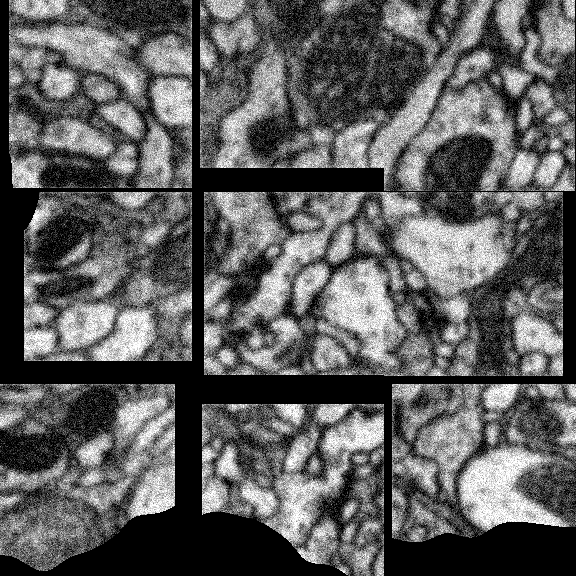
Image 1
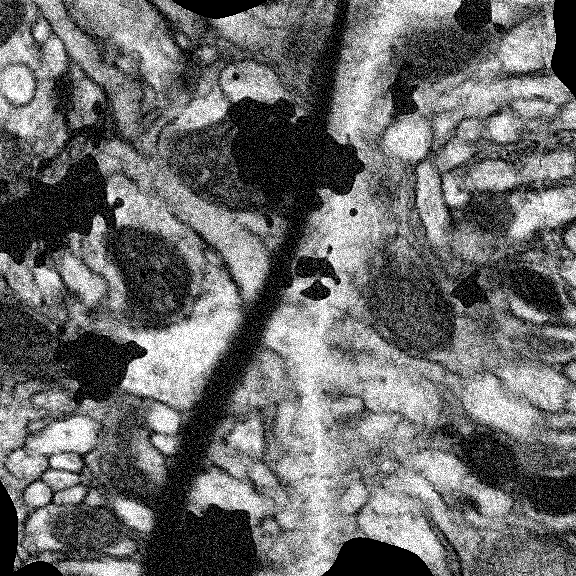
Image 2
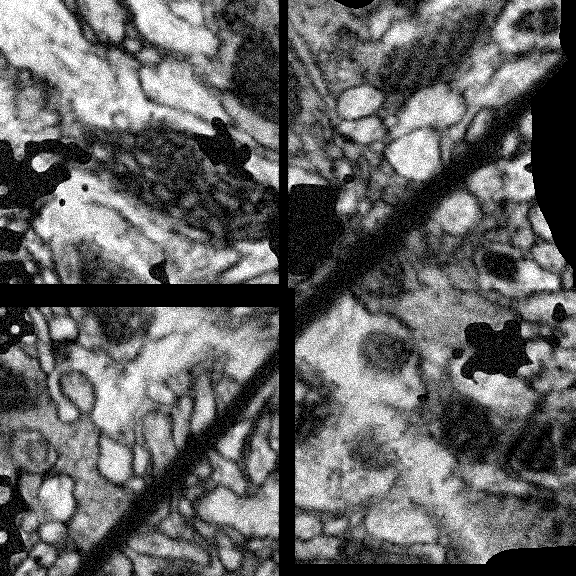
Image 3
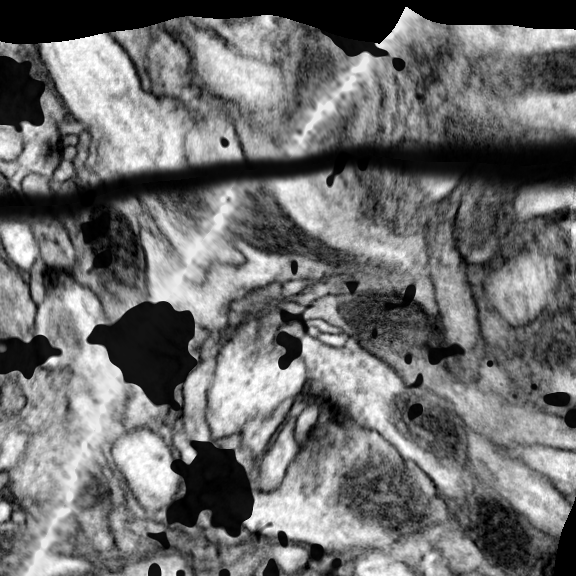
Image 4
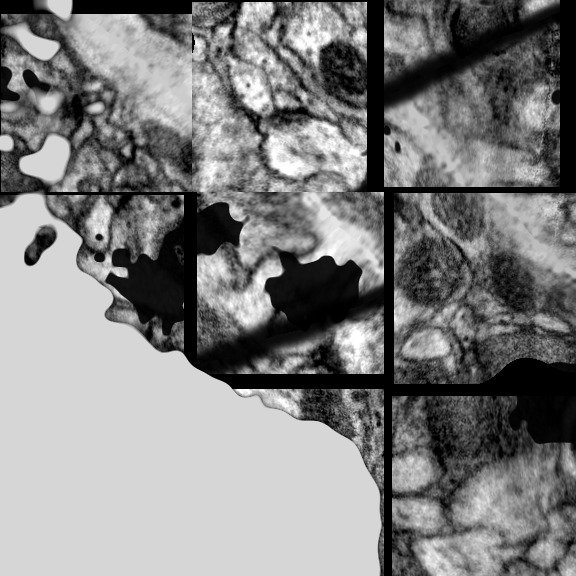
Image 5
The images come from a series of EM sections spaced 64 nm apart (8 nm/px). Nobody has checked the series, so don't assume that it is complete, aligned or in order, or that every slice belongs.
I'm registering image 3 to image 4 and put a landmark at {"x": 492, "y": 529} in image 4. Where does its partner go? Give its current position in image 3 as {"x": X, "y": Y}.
{"x": 462, "y": 430}

